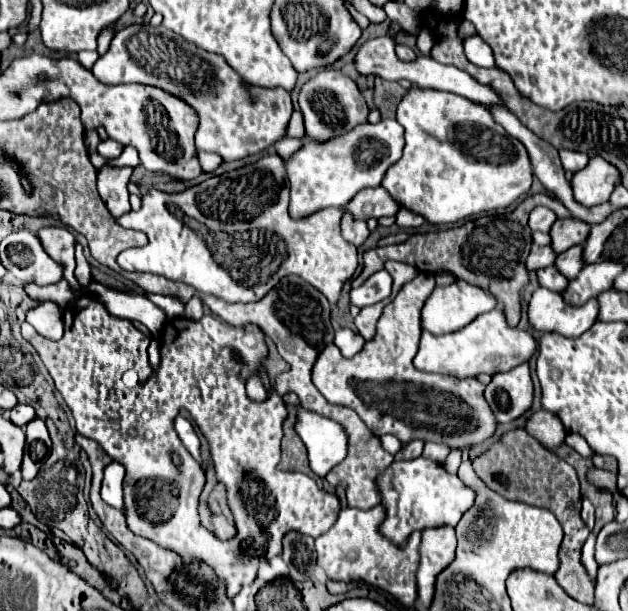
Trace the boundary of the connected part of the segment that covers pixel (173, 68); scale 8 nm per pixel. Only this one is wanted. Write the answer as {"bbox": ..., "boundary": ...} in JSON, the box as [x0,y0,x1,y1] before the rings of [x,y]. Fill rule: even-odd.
{"bbox":[91,24,293,162],"boundary":[[[131,24],[119,30],[107,54],[99,56],[91,72],[105,84],[145,82],[185,98],[199,114],[197,148],[219,154],[223,162],[241,160],[271,148],[277,140],[285,138],[293,114],[293,100],[285,90],[265,90],[261,86],[247,88],[239,74],[219,54],[197,50],[163,26]]]}

